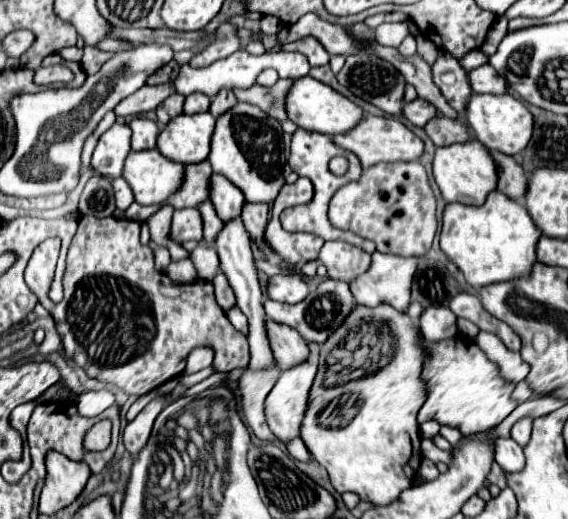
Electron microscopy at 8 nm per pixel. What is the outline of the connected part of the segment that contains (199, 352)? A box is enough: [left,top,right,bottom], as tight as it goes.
[185,346,215,374]

